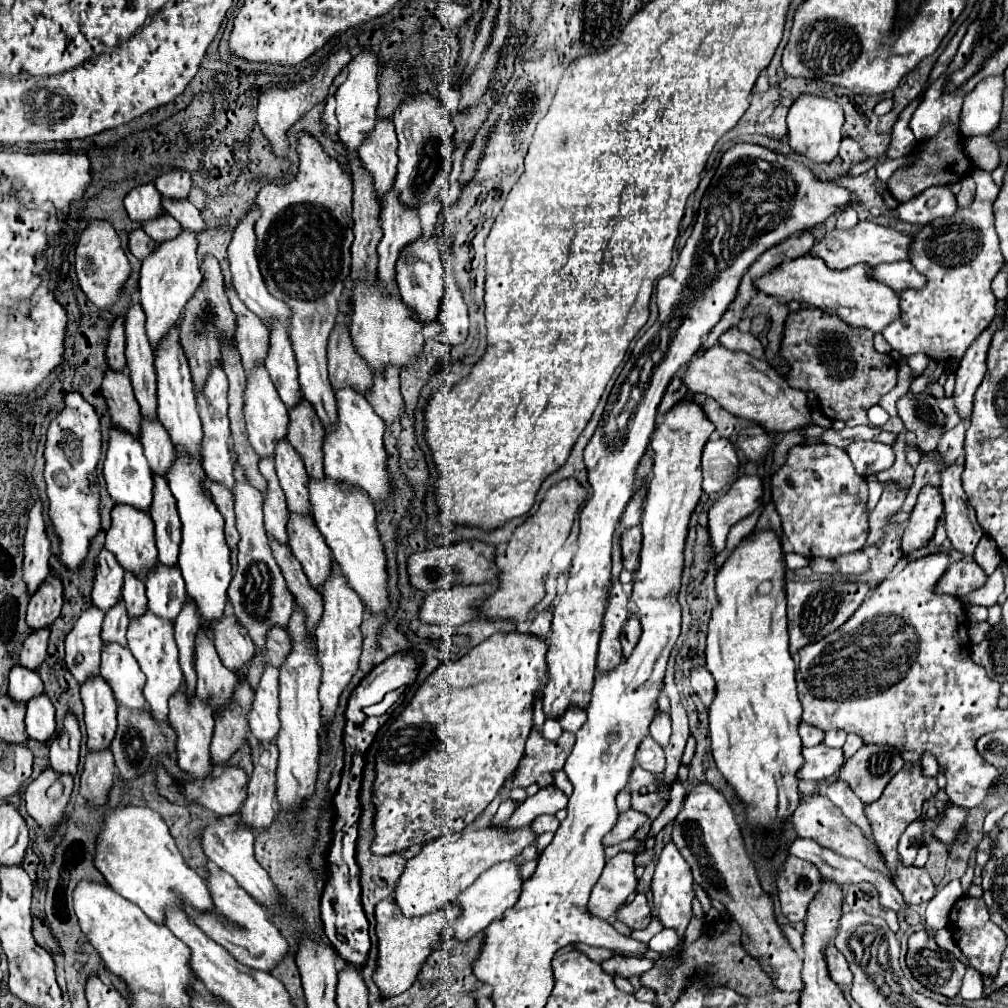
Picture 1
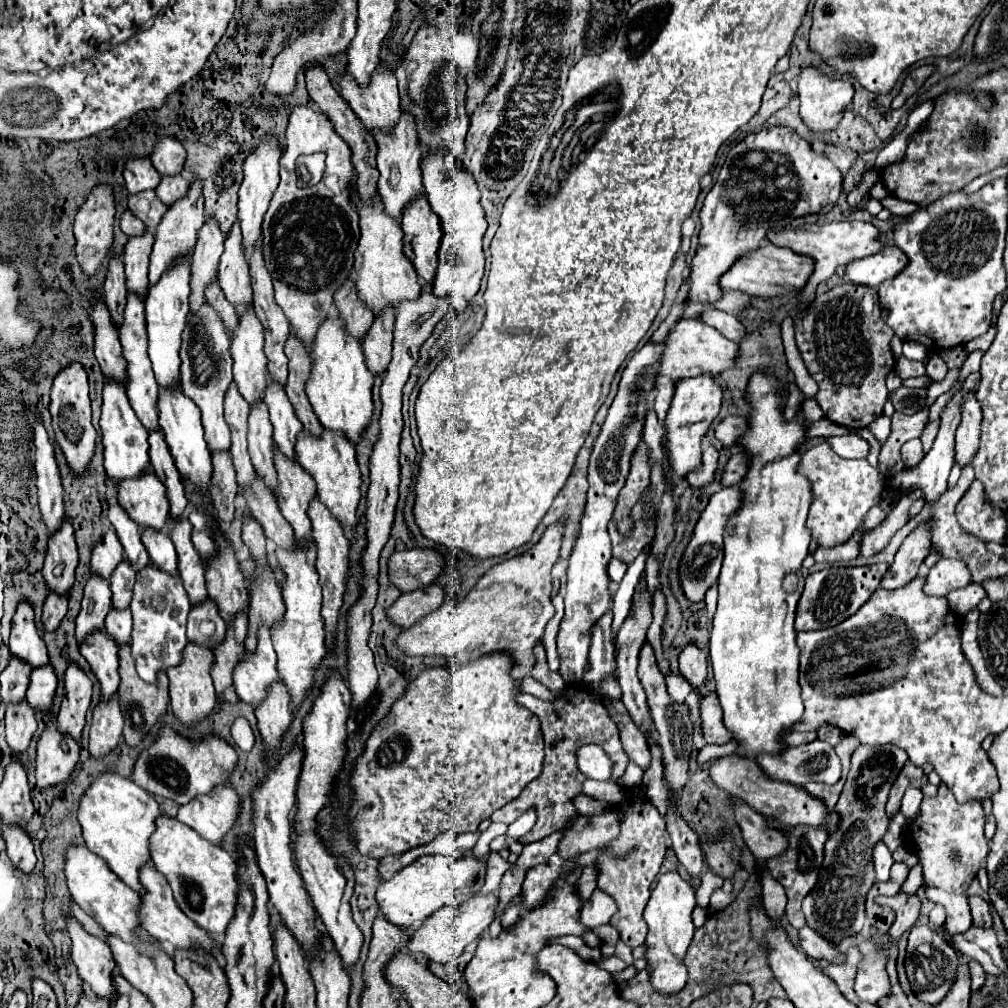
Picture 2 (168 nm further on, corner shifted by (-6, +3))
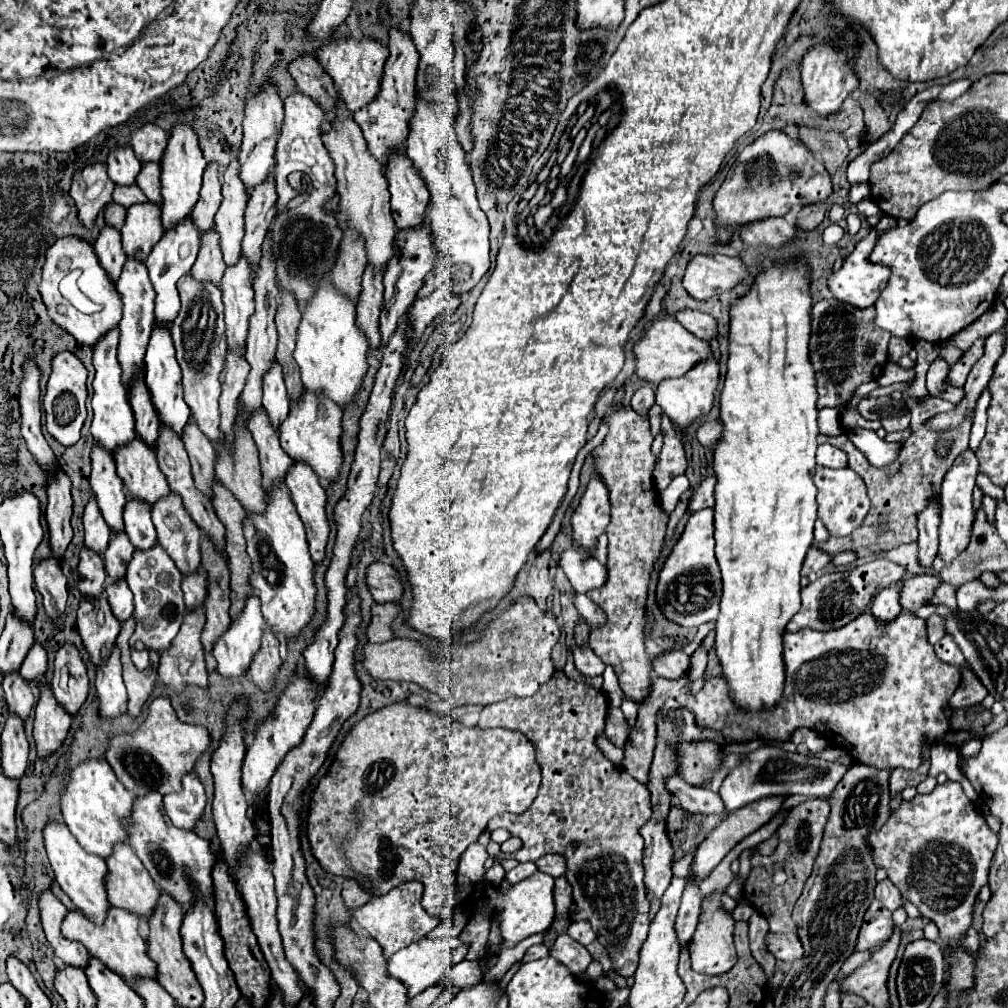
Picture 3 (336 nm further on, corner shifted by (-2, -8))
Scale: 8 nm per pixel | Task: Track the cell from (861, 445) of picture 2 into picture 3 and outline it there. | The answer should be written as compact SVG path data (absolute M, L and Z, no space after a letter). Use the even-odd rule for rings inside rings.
M832 444L818 446L816 462L818 462L818 466L826 466L826 468L846 468L846 464L848 464L846 452L842 452L840 448L836 448Z

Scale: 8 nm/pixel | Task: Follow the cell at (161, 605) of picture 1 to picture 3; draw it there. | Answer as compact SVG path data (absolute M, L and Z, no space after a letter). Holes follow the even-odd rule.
M126 500L126 504L124 504L124 530L130 536L134 548L148 550L148 548L154 546L154 542L156 542L156 528L154 528L154 524L150 520L148 504L140 504L140 500Z

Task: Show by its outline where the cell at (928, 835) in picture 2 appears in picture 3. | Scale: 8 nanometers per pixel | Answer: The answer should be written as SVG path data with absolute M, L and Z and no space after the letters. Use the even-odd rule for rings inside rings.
M948 780L942 786L938 784L930 794L916 794L910 802L902 800L898 810L890 810L890 818L886 820L886 824L878 832L868 834L868 840L874 852L876 868L884 868L888 880L900 890L900 894L908 902L912 902L924 918L932 920L938 926L942 946L950 948L952 966L948 976L948 1000L952 1000L964 988L972 986L972 964L974 964L974 958L968 956L962 948L952 948L952 940L962 938L972 924L974 902L978 898L980 888L988 882L988 870L998 844L998 836L988 828L984 816L980 814L976 804L968 800L962 786L958 782Z

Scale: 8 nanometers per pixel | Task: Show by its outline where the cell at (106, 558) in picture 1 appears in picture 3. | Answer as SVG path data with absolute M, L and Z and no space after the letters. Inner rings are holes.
M92 494L90 504L84 510L84 530L86 530L86 546L96 550L98 554L104 554L108 540L110 540L110 528L100 516L100 508L96 504L96 496Z

